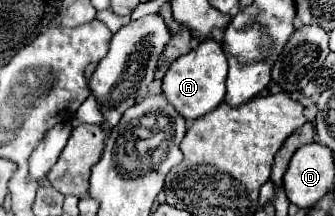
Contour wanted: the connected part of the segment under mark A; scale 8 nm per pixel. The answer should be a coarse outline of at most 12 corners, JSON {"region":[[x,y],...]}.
{"region":[[207,39],[171,63],[165,99],[189,123],[225,97],[227,59]]}

